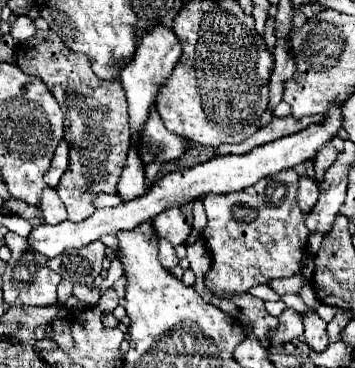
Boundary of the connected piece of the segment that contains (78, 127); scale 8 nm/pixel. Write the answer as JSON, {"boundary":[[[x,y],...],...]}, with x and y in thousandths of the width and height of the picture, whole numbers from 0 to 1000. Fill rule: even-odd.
{"boundary":[[[104,82],[96,98],[48,125],[48,179],[70,201],[110,207],[183,310],[194,462],[183,462],[161,505],[161,527],[177,543],[200,603],[228,603],[262,582],[262,538],[273,527],[330,522],[330,495],[363,408],[358,277],[335,223],[335,201],[358,174],[363,168],[346,163],[324,179],[318,217],[285,217],[262,201],[251,158],[183,136],[172,103],[149,82]]]}

